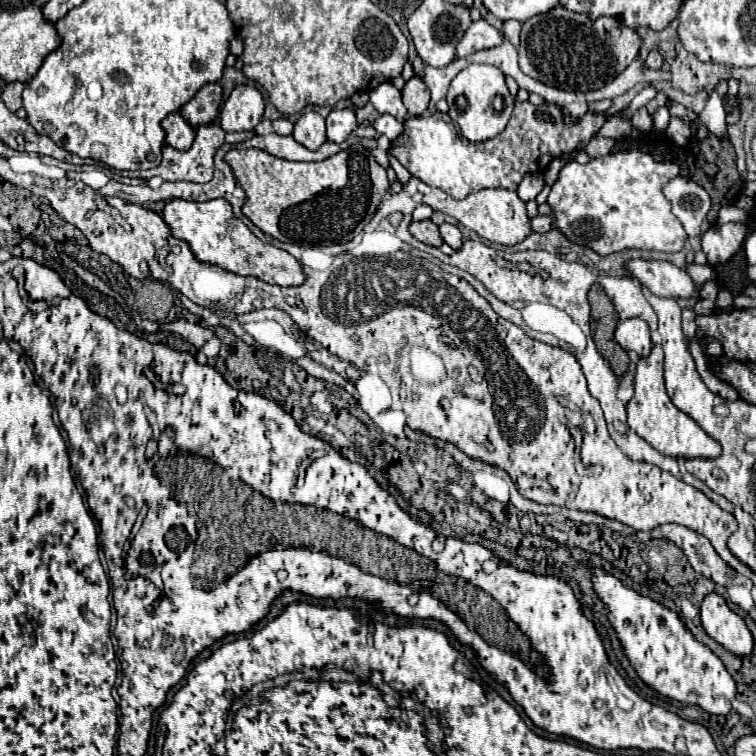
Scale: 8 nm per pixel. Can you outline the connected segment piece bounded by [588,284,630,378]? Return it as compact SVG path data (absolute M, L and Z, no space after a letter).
M594 284L588 292L588 302L592 306L592 340L598 348L598 352L610 362L614 374L620 378L628 370L628 354L622 350L622 346L614 340L614 330L618 326L618 314L614 310L612 300L606 296L604 288L600 284Z

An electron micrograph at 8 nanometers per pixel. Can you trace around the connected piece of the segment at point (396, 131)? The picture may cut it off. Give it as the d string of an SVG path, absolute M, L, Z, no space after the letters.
M382 114L376 122L374 122L374 128L376 128L376 132L378 134L384 134L384 136L388 136L388 140L396 140L400 134L402 134L402 124L394 118L394 116L390 116L390 114Z

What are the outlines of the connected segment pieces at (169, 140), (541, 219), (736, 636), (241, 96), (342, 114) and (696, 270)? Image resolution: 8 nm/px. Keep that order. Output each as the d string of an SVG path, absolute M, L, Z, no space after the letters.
M172 112L168 114L168 118L164 118L162 128L166 130L166 144L176 148L176 150L188 150L194 142L196 130L192 126L188 126L188 122L184 120L184 116L180 112Z
M536 216L536 218L530 218L530 228L532 232L538 232L538 234L546 234L552 230L552 216Z
M712 592L704 598L700 606L700 616L706 634L718 644L722 644L728 652L738 656L752 652L754 640L744 618L730 610L730 606L720 594Z
M236 86L220 110L220 126L226 132L254 130L264 114L264 98L252 86Z
M334 108L326 118L326 128L330 142L344 142L358 128L356 112L352 108Z
M688 264L686 266L686 272L692 276L692 280L698 284L698 286L702 286L704 282L708 282L708 280L712 280L714 278L714 270L712 270L712 266L698 266L698 264Z

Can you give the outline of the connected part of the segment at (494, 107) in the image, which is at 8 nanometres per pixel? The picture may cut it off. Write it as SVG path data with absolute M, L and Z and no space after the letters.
M488 64L466 66L450 82L446 100L450 106L450 110L448 110L450 118L460 126L462 136L468 138L470 142L482 142L482 140L490 140L490 138L498 136L506 128L512 108L514 108L514 98L506 90L504 74L496 66L488 66Z

